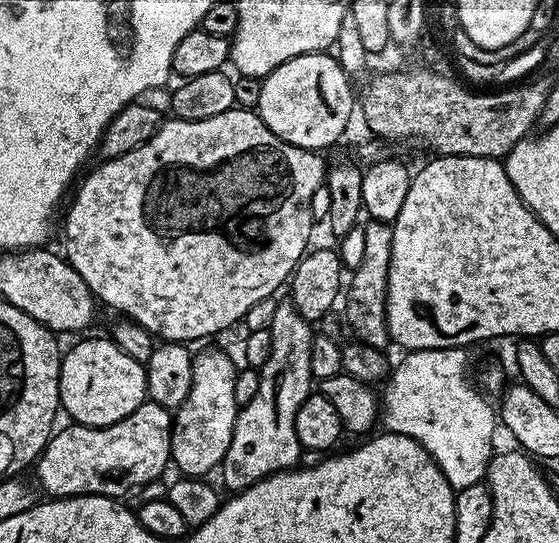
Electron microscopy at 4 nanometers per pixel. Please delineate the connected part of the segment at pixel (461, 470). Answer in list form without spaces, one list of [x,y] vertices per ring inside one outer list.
[[[462,348],[409,351],[401,358],[400,365],[391,369],[390,379],[386,384],[388,389],[384,396],[382,392],[383,431],[414,438],[414,442],[418,442],[435,458],[437,466],[453,490],[474,486],[485,479],[494,455],[492,439],[496,436],[496,428],[498,429],[497,409],[488,405],[487,395],[480,396],[479,387],[472,388],[472,380],[468,377],[468,354]]]

